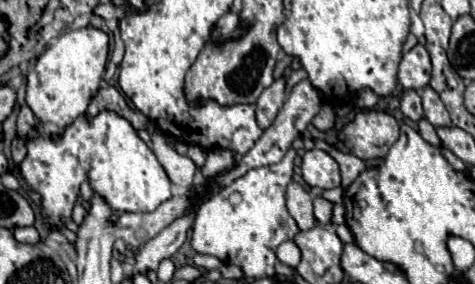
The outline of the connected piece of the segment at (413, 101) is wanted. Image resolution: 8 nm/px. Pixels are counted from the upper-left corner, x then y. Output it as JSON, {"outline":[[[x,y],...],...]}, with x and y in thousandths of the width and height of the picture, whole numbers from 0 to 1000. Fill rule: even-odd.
{"outline":[[[863,313],[863,320],[851,320],[842,335],[842,391],[867,426],[884,426],[893,412],[893,398],[888,398],[888,349],[884,349],[880,320]]]}

